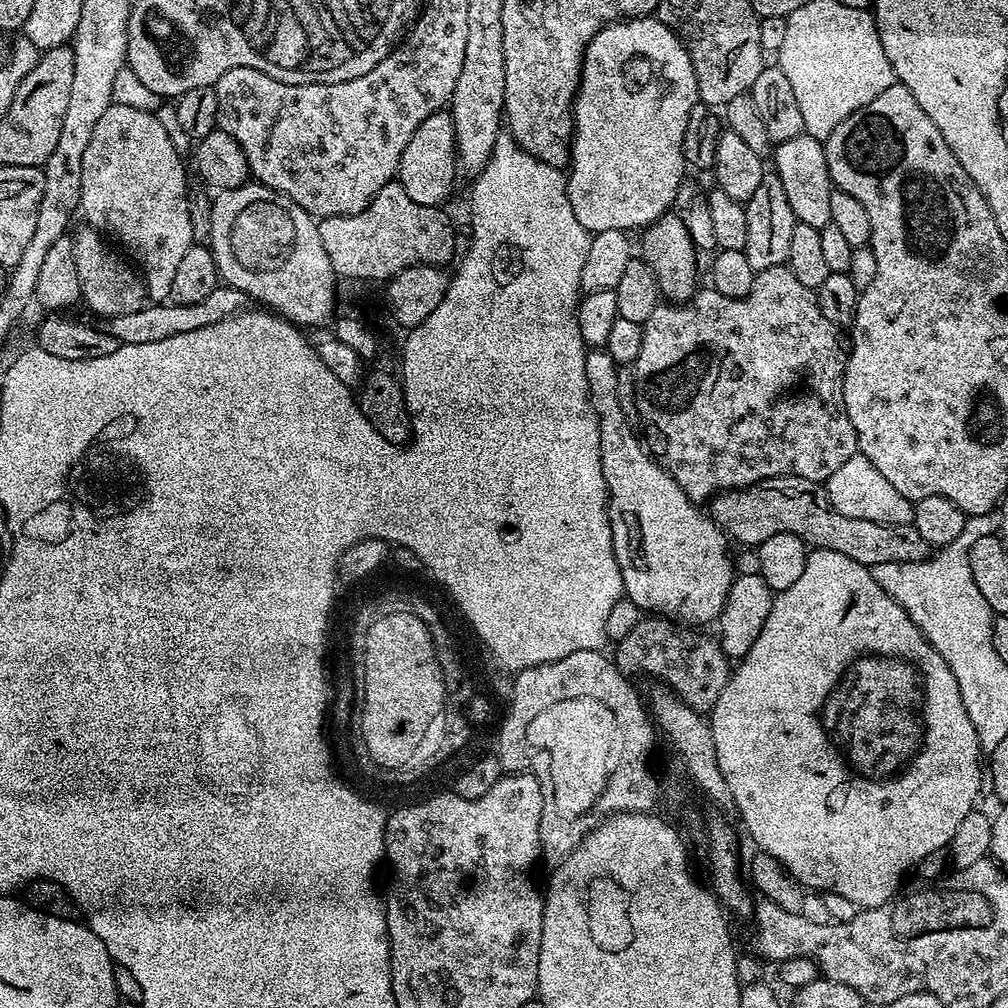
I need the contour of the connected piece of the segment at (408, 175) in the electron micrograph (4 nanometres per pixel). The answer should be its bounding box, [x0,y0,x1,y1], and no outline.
[398,110,458,206]

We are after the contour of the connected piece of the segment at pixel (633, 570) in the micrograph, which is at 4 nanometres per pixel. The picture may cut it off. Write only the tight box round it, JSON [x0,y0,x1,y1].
[584,348,734,626]

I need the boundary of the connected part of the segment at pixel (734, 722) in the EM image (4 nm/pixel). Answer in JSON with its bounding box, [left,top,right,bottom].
[710,548,982,909]

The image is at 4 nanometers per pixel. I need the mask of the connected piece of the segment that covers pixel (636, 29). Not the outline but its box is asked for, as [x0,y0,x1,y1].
[566,15,699,234]

